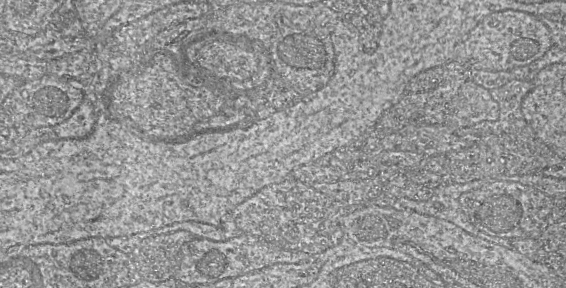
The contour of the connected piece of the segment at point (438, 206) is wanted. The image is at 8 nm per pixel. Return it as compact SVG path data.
M482 178L464 184L445 182L434 189L433 195L429 200L419 201L402 196L395 201L394 208L405 209L449 221L473 236L497 245L512 248L511 240L491 236L477 229L469 221L459 203L459 197L462 193L479 189L490 182L492 182L491 178Z

